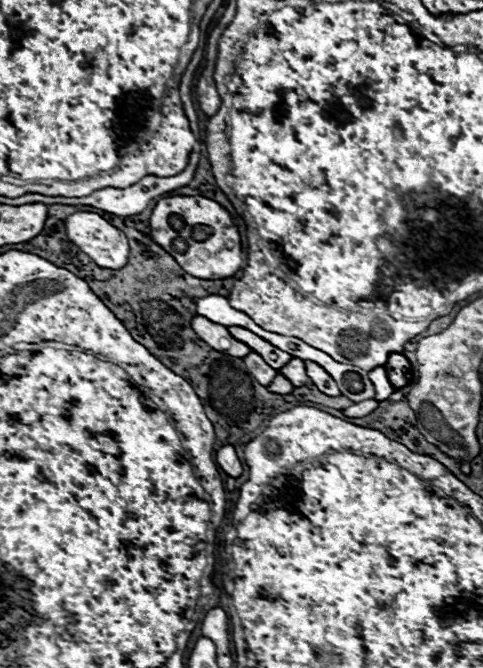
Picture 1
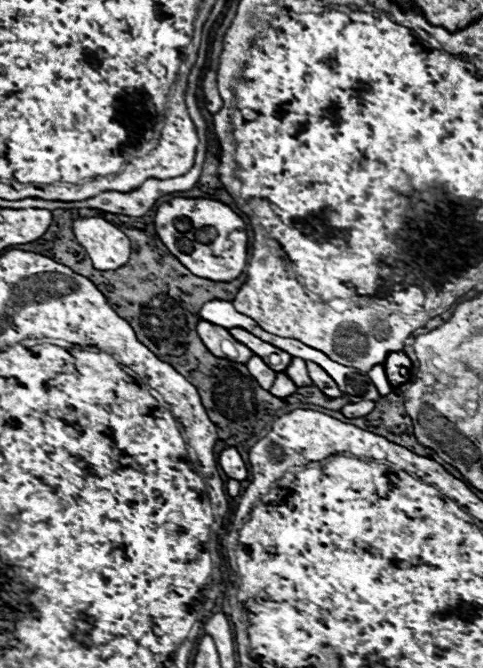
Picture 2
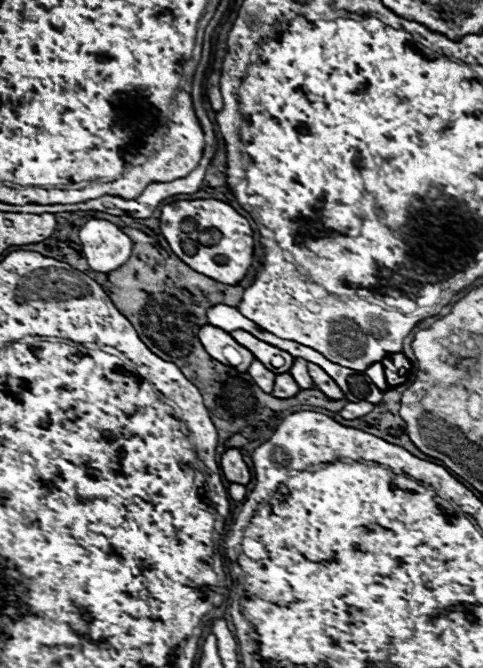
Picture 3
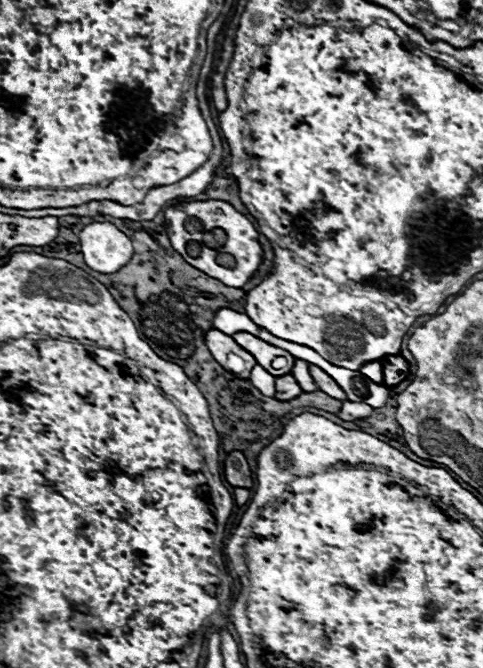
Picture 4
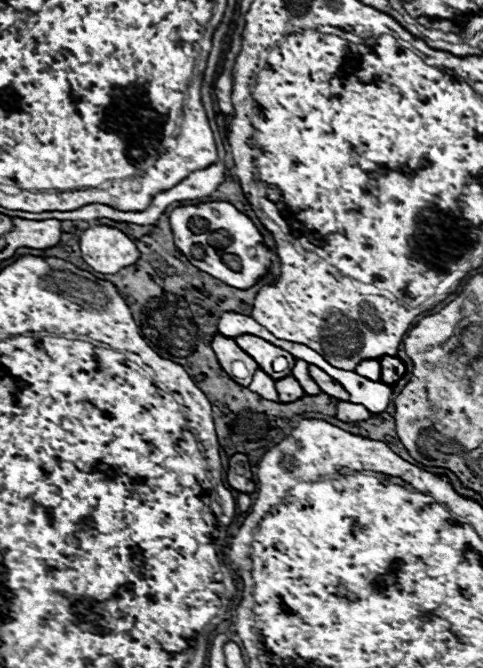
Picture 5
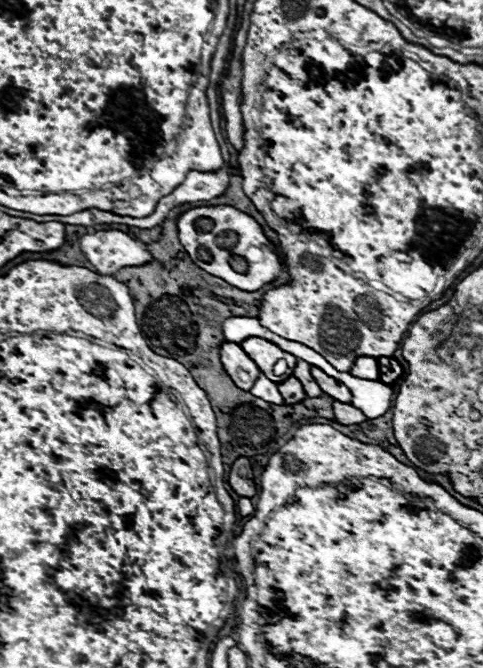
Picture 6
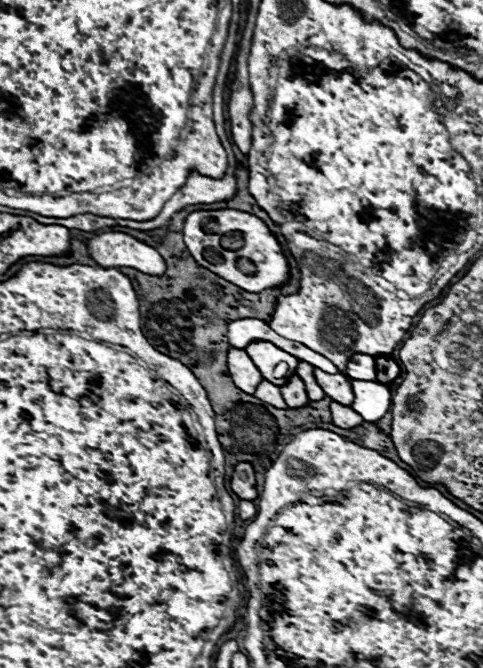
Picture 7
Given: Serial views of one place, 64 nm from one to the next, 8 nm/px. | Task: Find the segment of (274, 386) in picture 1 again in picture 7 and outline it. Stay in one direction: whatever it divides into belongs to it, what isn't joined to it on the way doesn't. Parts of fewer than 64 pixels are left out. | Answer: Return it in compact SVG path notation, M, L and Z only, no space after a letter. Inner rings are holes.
M292 376L284 386L280 386L280 390L282 390L282 396L288 406L304 406L308 402L306 390L298 376Z

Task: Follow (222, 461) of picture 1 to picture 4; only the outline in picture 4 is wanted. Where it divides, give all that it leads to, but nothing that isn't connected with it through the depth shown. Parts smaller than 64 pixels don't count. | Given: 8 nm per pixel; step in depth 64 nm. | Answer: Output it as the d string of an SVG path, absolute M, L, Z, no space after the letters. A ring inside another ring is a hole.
M232 450L226 460L224 460L224 478L232 484L232 486L240 486L240 488L252 488L254 480L252 480L252 472L250 466L244 458L242 452Z

